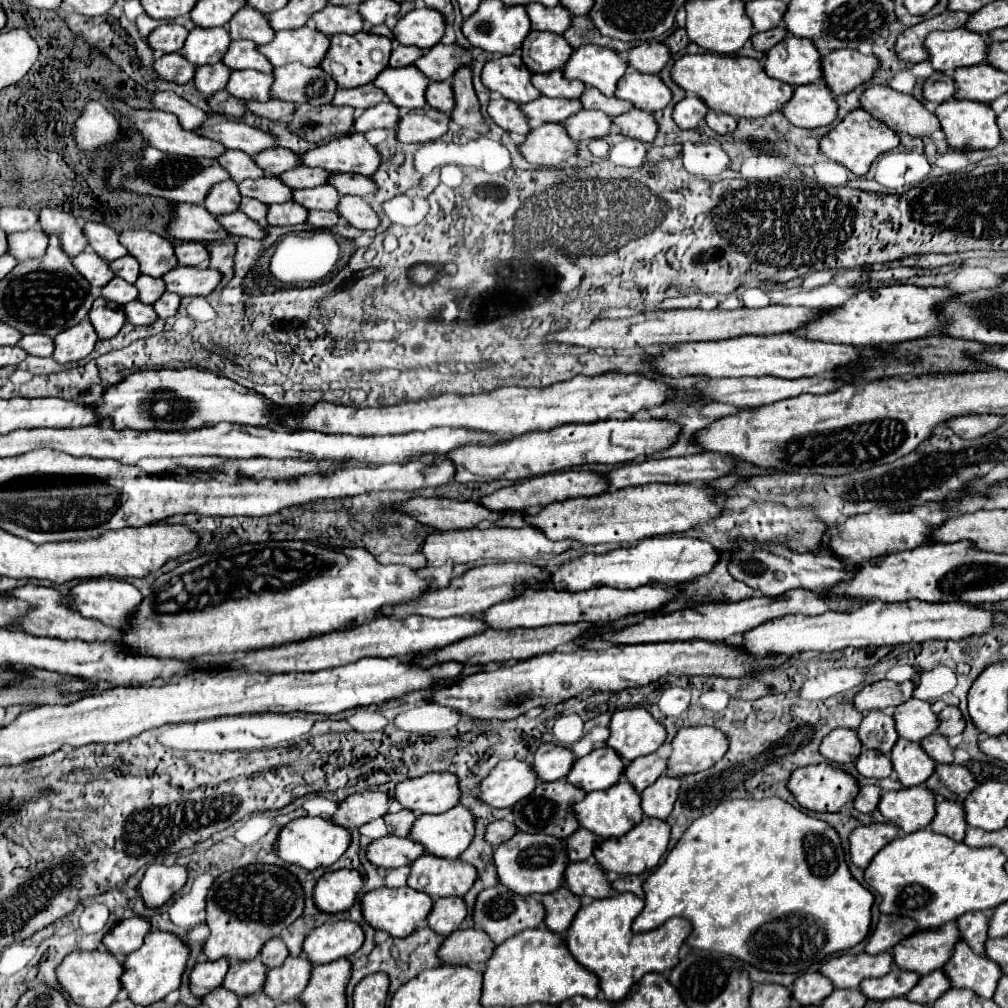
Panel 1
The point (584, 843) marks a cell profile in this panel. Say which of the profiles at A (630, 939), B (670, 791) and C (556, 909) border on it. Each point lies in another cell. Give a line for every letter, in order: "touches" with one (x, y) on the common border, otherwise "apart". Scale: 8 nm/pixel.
A: apart
B: apart
C: apart

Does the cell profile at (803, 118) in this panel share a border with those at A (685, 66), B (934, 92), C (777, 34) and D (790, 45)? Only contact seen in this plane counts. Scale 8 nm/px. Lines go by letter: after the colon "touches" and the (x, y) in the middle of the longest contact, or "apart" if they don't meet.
A: touches (788, 99)
B: apart
C: apart
D: touches (807, 83)

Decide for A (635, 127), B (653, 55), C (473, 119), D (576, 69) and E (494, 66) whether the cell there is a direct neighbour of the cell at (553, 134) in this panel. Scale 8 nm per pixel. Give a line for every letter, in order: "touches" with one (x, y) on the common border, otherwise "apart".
A: apart
B: apart
C: apart
D: apart
E: apart

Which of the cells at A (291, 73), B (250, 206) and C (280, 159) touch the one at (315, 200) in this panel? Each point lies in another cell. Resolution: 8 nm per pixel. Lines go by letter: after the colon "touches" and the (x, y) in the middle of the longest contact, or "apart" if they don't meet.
A: apart
B: apart
C: apart

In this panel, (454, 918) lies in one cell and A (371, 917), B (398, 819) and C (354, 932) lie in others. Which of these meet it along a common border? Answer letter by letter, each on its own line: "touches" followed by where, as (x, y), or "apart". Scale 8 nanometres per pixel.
A: touches (429, 910)
B: apart
C: apart

